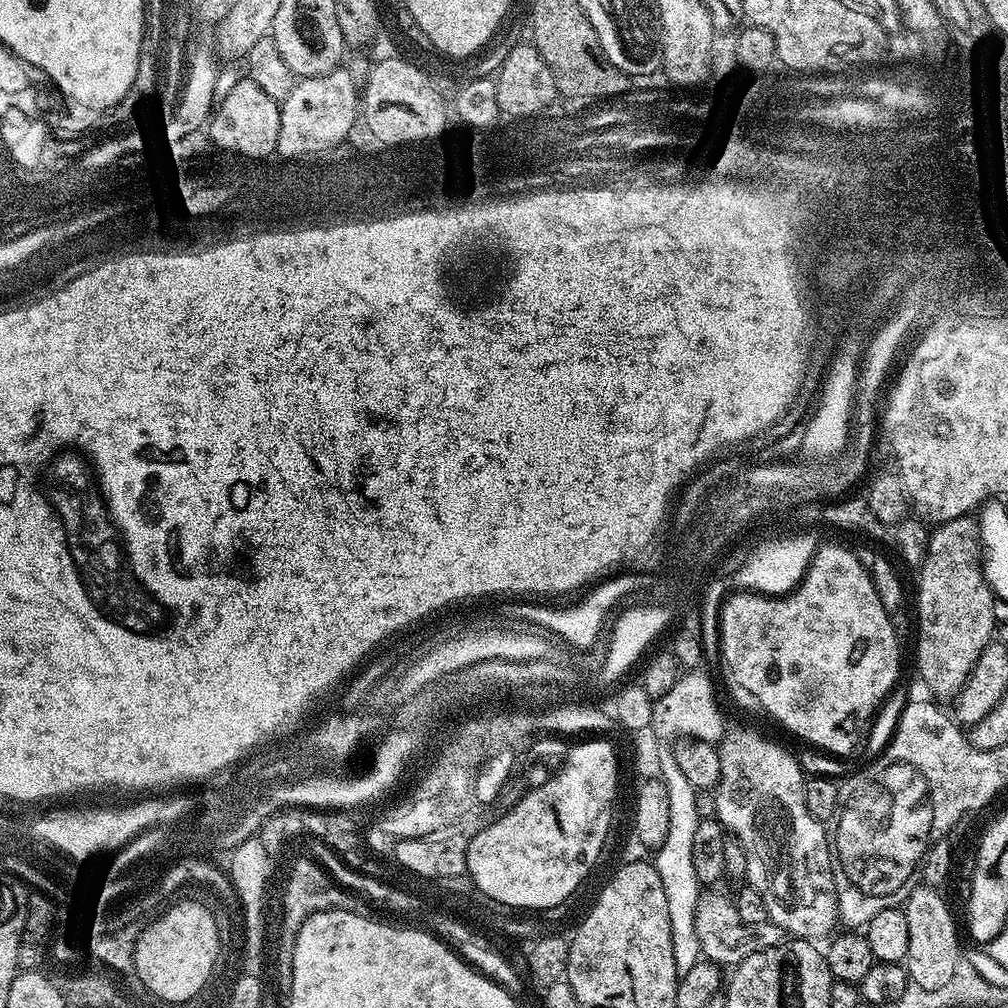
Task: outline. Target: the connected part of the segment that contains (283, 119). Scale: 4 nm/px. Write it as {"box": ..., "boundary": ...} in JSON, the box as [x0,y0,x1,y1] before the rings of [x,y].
{"box":[278,67,358,157],"boundary":[[[343,67],[321,76],[305,76],[297,79],[294,90],[280,104],[280,125],[278,126],[278,150],[287,154],[304,153],[313,157],[316,152],[341,147],[353,135],[358,124],[358,91]]]}

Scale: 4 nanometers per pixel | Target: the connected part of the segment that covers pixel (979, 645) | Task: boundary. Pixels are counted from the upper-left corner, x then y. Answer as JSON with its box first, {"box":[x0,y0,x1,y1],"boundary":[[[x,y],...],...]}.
{"box":[916,515,998,697],"boundary":[[[975,515],[959,516],[931,529],[928,549],[918,568],[920,593],[916,596],[916,612],[920,615],[920,641],[916,644],[916,664],[933,697],[955,697],[974,670],[978,654],[993,643],[998,628],[998,600],[984,577],[981,559]]]}

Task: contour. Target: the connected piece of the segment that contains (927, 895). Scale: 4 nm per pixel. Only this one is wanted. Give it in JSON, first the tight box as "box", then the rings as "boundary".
{"box":[903,886,962,992],"boundary":[[[917,886],[913,888],[903,905],[906,922],[910,926],[910,946],[906,967],[911,980],[918,983],[926,991],[933,992],[943,986],[947,975],[958,967],[962,959],[962,947],[956,937],[957,921],[952,919],[948,909],[948,901],[935,888]]]}

